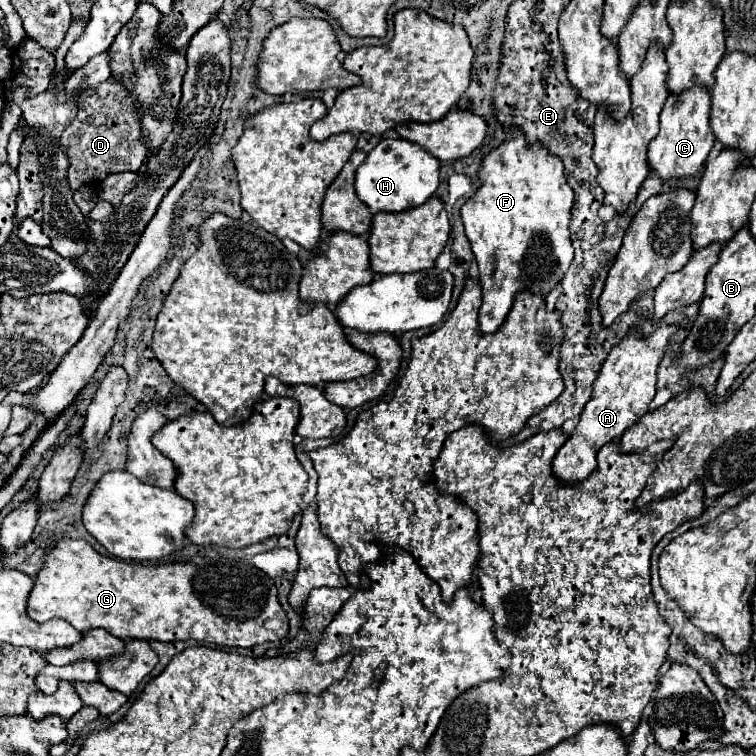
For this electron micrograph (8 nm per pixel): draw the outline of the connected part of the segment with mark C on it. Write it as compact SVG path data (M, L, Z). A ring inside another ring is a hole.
M692 86L682 94L670 94L660 112L660 134L650 142L648 164L662 182L692 178L704 170L704 162L714 146L710 128L710 94L704 86Z

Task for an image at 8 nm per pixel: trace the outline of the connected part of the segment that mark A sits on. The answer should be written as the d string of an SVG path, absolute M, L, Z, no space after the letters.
M660 326L652 336L642 336L638 330L632 330L620 344L610 350L594 382L592 398L582 410L574 434L564 442L552 462L554 476L560 482L576 484L584 480L596 468L596 452L604 444L620 440L630 426L648 414L648 404L656 394L656 368L664 356L668 338L674 332L676 326Z

